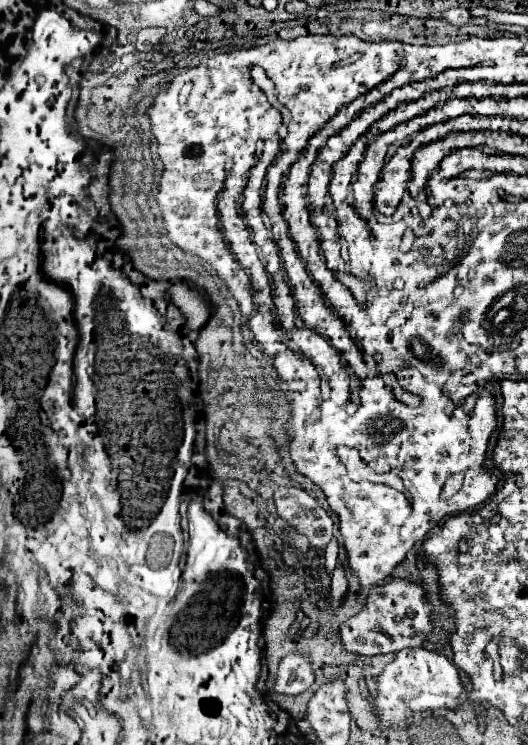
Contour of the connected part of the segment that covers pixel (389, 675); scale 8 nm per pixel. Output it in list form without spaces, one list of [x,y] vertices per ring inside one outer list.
[[[418,647],[400,651],[396,659],[382,671],[378,677],[378,697],[374,699],[374,709],[382,725],[396,725],[416,711],[458,709],[458,699],[462,693],[464,685],[460,681],[458,669],[444,655]]]

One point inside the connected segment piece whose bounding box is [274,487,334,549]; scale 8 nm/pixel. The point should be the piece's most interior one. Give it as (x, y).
(302, 511)

